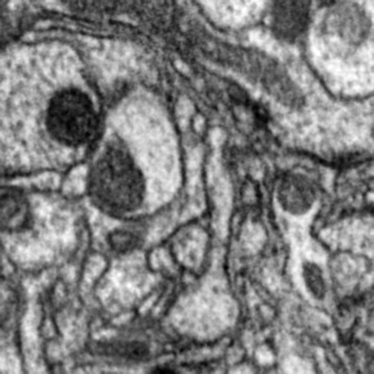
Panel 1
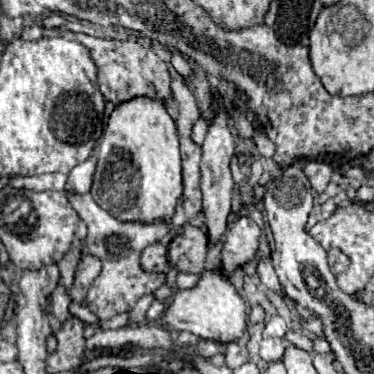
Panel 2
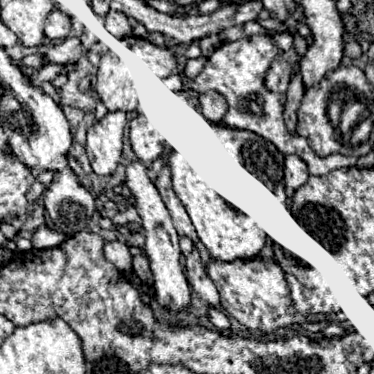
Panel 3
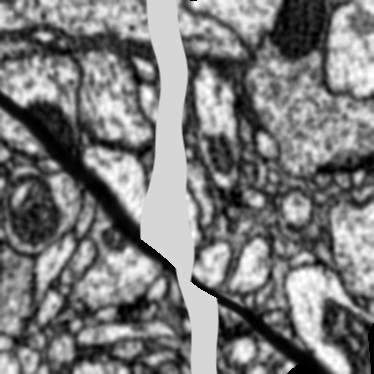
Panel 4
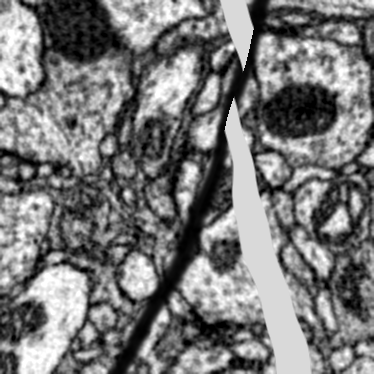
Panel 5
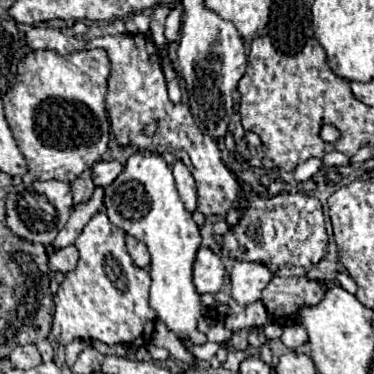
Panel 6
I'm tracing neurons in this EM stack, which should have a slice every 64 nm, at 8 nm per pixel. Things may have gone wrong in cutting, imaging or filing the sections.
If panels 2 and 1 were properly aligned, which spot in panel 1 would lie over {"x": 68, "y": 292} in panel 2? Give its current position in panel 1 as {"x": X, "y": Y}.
{"x": 71, "y": 289}

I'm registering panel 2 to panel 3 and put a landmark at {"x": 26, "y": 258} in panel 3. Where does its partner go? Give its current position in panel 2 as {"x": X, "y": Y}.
{"x": 339, "y": 155}

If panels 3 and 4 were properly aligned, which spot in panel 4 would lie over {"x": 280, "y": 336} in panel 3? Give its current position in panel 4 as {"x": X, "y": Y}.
{"x": 90, "y": 41}

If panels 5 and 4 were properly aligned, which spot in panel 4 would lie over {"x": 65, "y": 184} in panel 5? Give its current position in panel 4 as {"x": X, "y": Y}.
{"x": 316, "y": 187}

